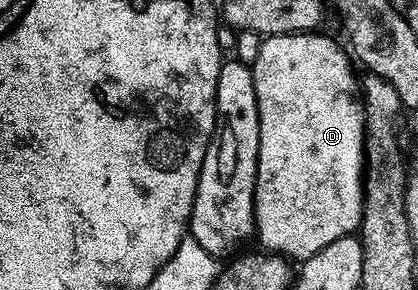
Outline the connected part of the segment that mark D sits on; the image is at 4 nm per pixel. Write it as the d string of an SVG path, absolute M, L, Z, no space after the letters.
M312 33L309 35L268 35L262 40L263 43L259 47L259 52L255 55L255 63L250 64L251 72L253 73L253 89L257 93L257 109L259 110L259 160L257 161L257 173L255 174L255 230L254 234L259 235L259 243L264 252L282 255L291 261L302 261L313 257L313 253L317 253L321 249L325 249L325 245L333 245L333 241L337 241L346 235L355 235L360 228L363 213L363 185L365 182L365 120L363 117L363 105L361 102L361 83L355 79L355 71L351 68L353 59L346 50L339 48L339 43L335 39L330 39L324 33Z

